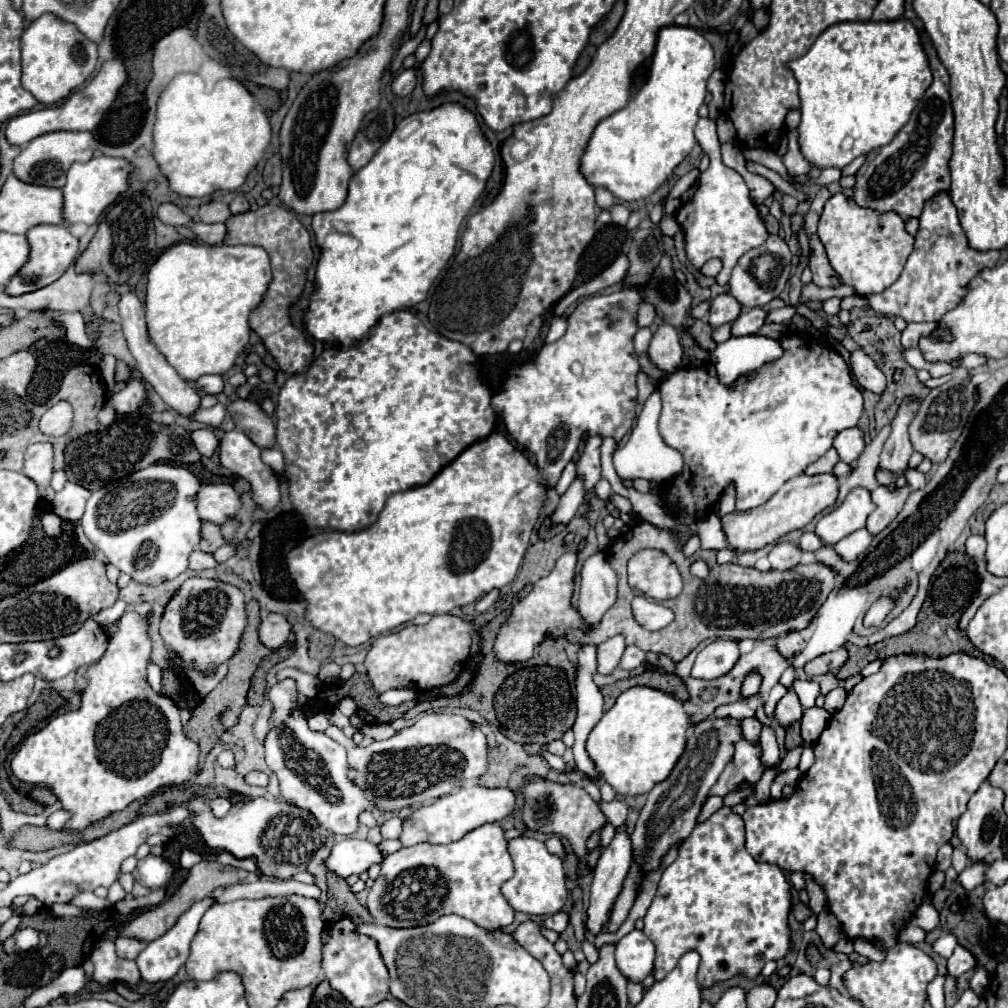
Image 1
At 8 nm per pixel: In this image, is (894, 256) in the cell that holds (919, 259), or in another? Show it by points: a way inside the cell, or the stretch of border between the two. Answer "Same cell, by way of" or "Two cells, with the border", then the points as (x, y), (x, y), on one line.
Two cells, with the border (864, 298), (865, 295), (883, 292), (898, 280), (914, 249), (914, 237)

